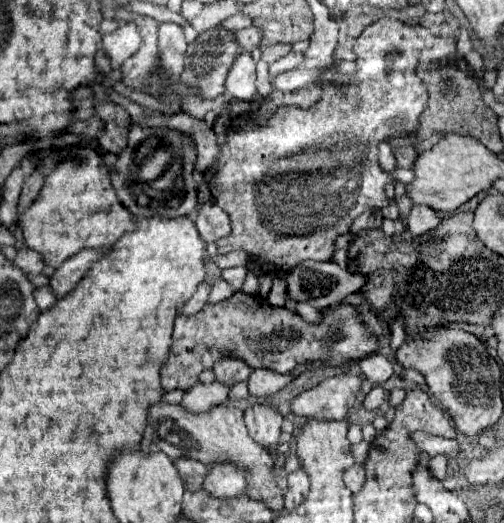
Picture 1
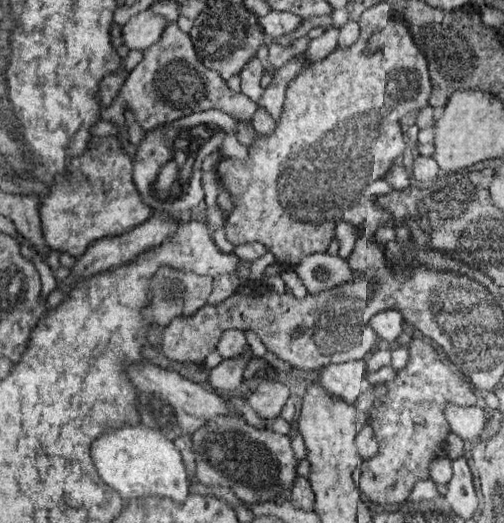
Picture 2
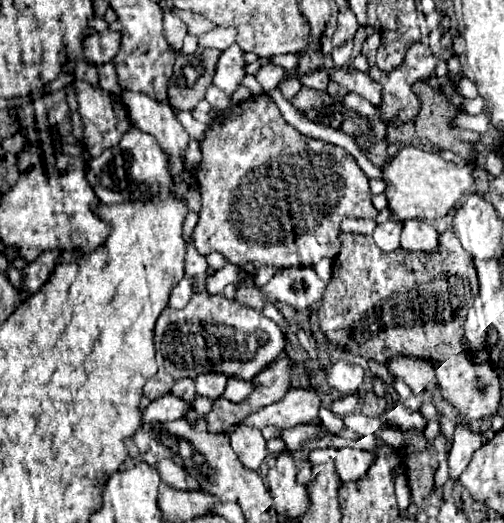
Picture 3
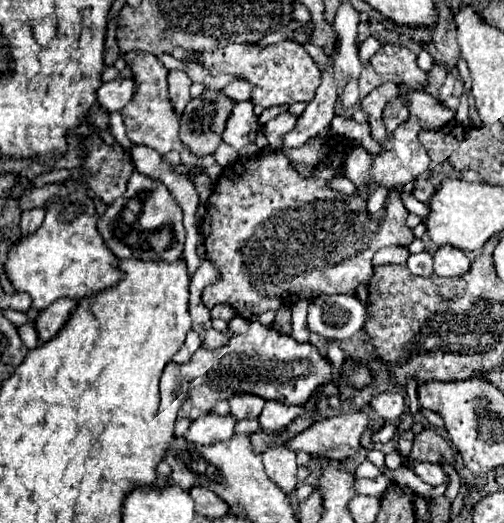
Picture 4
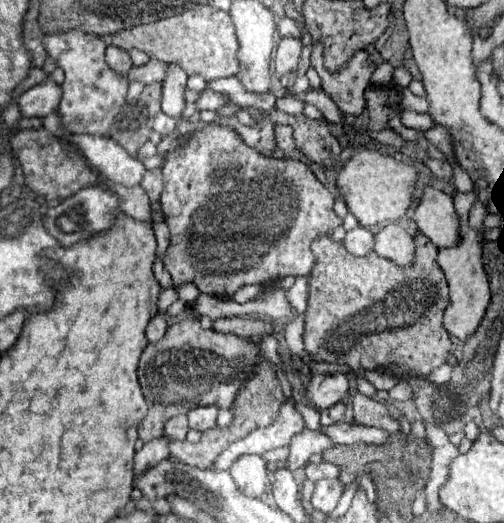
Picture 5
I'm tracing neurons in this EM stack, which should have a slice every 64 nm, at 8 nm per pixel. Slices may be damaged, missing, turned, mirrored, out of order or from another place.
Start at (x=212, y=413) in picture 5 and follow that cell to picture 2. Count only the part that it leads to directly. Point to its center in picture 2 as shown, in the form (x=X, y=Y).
(x=234, y=343)

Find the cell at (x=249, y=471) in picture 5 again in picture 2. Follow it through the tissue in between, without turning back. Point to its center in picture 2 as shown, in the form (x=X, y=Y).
(x=268, y=401)

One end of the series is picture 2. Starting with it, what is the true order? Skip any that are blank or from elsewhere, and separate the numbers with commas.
2, 1, 4, 3, 5

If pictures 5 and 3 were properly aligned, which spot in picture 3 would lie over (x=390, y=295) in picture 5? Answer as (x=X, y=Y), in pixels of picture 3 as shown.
(x=412, y=293)

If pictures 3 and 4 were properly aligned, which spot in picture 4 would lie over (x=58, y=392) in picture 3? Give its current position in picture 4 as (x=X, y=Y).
(x=62, y=444)

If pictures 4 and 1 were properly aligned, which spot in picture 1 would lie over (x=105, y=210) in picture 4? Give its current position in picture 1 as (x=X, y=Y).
(x=108, y=165)

